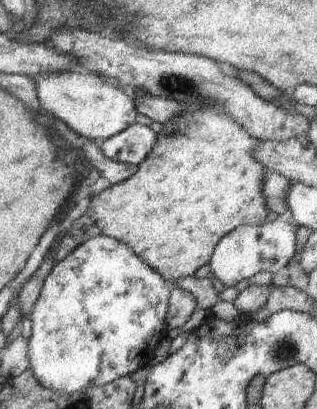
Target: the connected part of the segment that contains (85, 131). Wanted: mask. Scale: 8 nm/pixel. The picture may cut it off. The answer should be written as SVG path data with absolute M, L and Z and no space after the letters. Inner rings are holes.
M66 71L58 74L31 77L36 85L36 94L42 111L61 120L68 128L84 138L108 140L135 123L135 102L129 91L122 90L116 83L93 74L77 74Z

